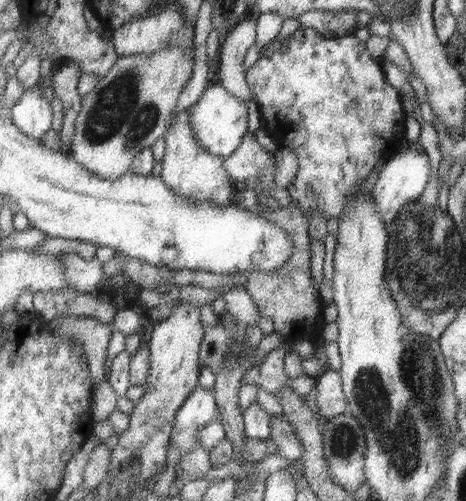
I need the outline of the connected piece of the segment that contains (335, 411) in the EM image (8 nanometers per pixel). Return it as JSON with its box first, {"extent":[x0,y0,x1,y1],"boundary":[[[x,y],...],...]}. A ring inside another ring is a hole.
{"extent":[316,369,350,419],"boundary":[[[329,369],[316,379],[316,385],[318,386],[320,412],[323,416],[331,419],[350,411],[348,398],[344,392],[342,374],[339,371]]]}

